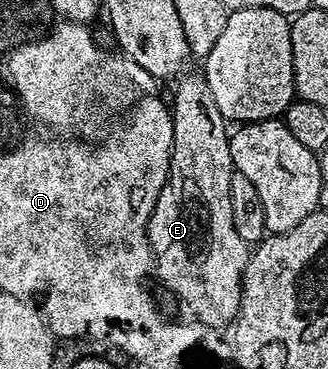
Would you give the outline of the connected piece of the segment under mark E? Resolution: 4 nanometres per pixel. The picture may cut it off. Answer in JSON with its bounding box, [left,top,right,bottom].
[148,71,251,326]

